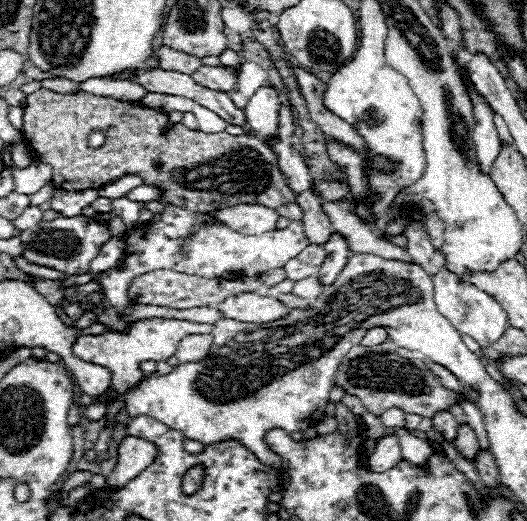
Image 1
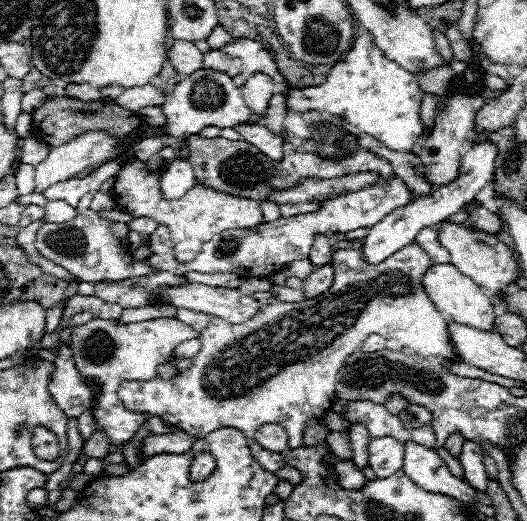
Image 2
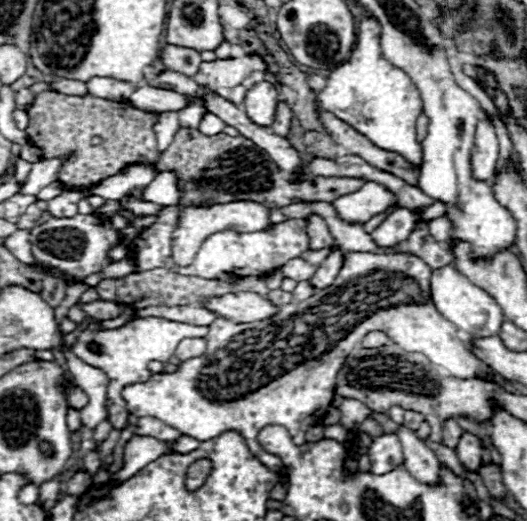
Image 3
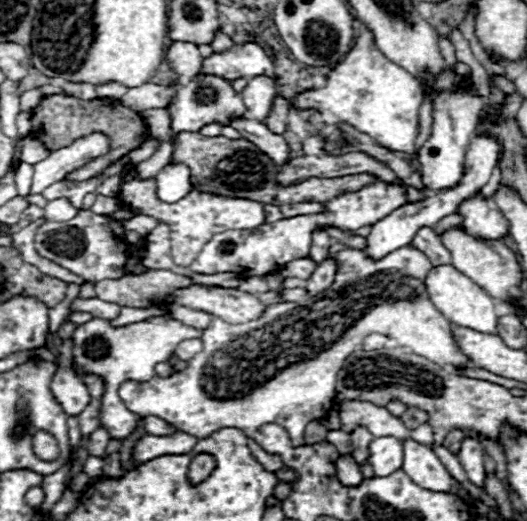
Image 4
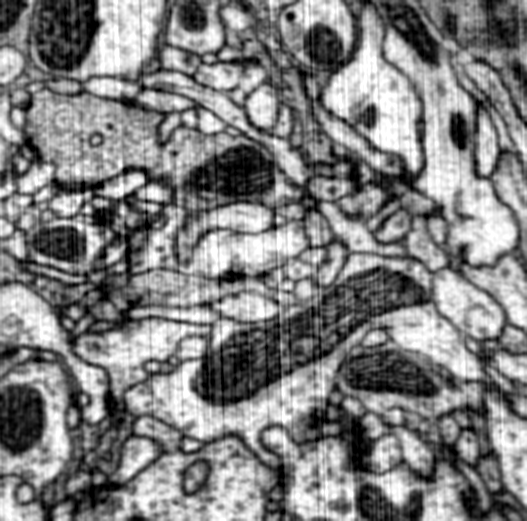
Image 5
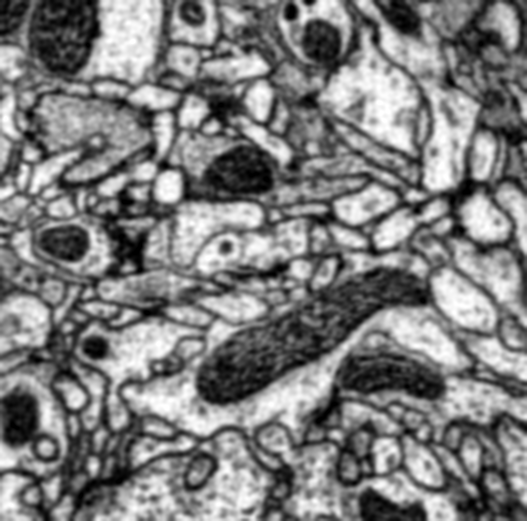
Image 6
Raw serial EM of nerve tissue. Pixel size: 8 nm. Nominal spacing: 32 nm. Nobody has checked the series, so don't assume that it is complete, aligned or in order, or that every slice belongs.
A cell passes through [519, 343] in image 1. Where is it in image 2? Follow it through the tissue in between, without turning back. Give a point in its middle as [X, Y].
[512, 327]

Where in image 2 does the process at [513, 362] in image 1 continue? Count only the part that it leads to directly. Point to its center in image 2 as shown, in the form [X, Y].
[489, 351]

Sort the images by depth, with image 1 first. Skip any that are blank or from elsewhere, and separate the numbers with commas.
1, 5, 3, 6, 4, 2

